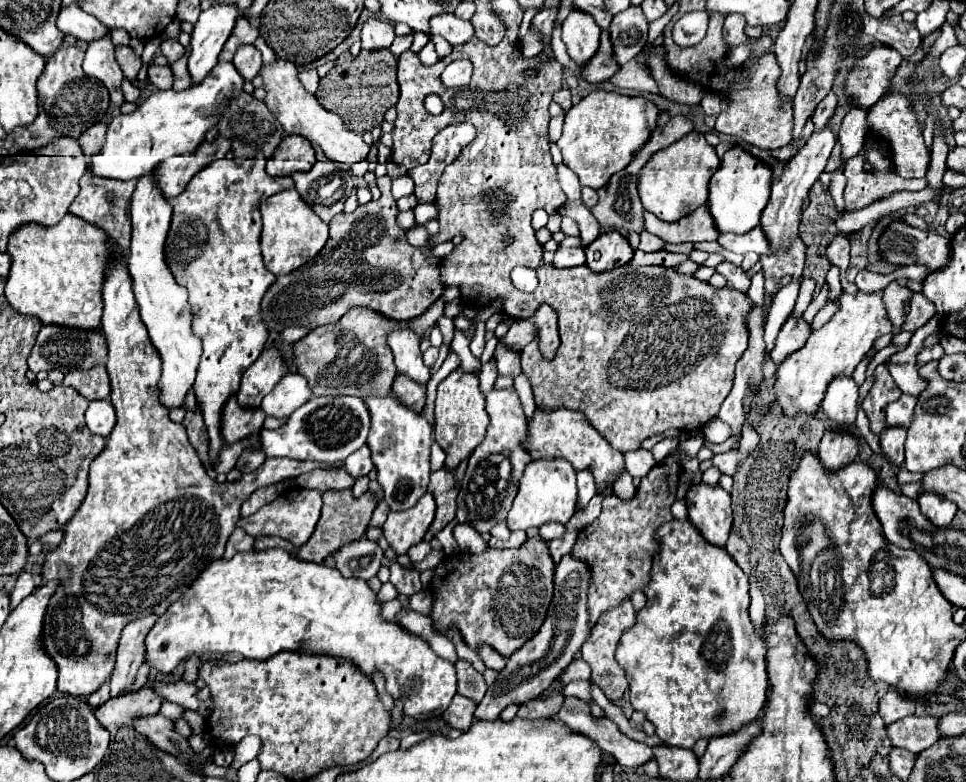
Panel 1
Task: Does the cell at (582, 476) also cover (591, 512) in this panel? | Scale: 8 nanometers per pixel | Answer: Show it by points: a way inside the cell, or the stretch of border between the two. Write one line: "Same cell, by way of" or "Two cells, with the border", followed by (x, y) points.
Two cells, with the border (579, 508), (587, 507), (591, 499), (597, 494)

